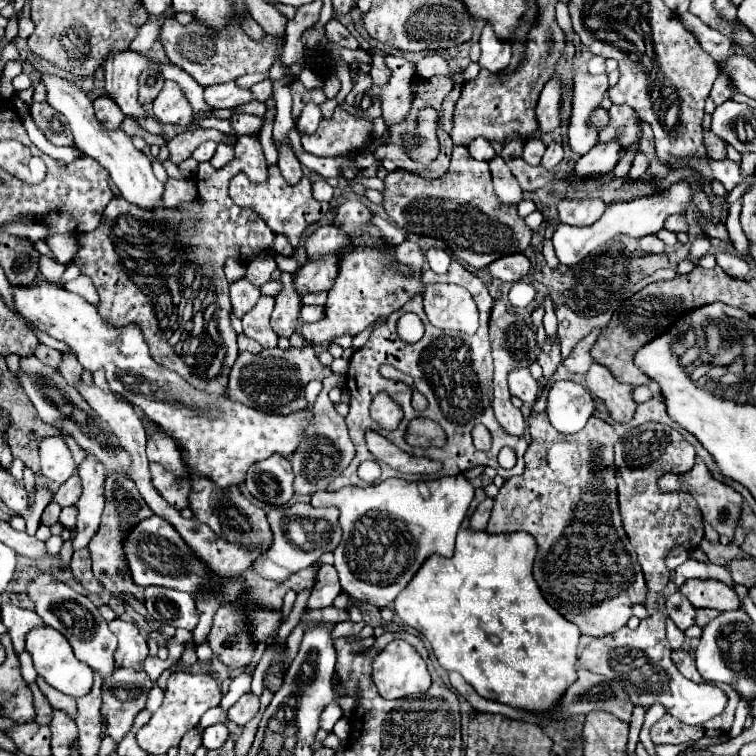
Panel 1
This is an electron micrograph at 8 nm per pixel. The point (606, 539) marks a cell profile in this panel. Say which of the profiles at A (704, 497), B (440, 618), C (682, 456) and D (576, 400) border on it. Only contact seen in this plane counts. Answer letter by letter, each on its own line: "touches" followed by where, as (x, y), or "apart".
A: apart
B: touches (534, 576)
C: touches (628, 536)
D: touches (561, 431)

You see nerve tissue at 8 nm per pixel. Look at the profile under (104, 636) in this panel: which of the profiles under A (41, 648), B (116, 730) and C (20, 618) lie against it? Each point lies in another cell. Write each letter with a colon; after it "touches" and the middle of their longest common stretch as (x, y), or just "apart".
A: touches (70, 646)
B: touches (110, 674)
C: touches (38, 615)

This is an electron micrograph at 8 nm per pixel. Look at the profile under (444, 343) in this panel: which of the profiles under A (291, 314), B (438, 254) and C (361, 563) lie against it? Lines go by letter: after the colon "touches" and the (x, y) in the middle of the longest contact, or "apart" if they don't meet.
A: apart
B: touches (443, 273)
C: touches (371, 484)

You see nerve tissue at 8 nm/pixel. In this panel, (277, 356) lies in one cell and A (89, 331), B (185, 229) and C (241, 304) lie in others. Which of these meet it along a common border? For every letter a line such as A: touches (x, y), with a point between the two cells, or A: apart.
A: touches (260, 410)
B: touches (228, 373)
C: apart

